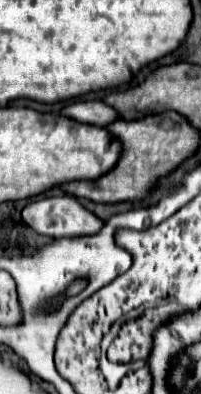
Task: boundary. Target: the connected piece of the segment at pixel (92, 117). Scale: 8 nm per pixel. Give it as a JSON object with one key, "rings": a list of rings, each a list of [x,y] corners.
{"rings":[[[81,101],[81,103],[65,107],[61,113],[71,119],[77,119],[81,123],[91,123],[91,125],[111,125],[117,119],[121,119],[119,113],[103,101]]]}

